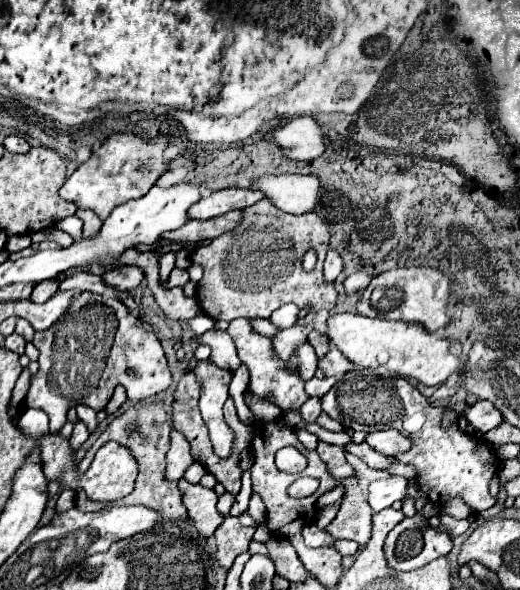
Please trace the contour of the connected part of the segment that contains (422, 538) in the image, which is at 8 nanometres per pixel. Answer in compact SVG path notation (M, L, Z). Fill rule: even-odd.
M428 503L424 507L424 513L418 513L416 517L412 519L404 519L402 523L398 523L386 537L384 541L384 555L386 555L386 563L388 567L396 569L396 571L412 571L412 569L418 569L438 557L444 557L450 553L452 549L452 537L446 535L446 533L440 533L440 531L434 531L430 527L426 527L424 519L428 519L430 515L434 515L436 507L432 503Z

